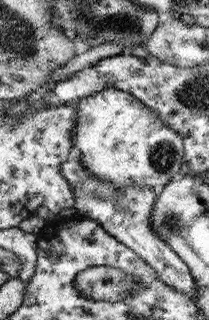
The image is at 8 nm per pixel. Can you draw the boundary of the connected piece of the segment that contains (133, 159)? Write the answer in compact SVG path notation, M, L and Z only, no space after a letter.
M105 85L97 88L95 92L91 95L86 95L75 101L77 105L77 113L75 116L75 121L77 124L73 127L71 136L71 143L73 143L72 148L80 151L81 165L85 169L89 169L90 173L93 173L97 179L105 181L105 183L113 183L115 187L119 189L125 189L125 187L135 187L135 185L145 185L145 187L151 187L157 194L170 183L171 179L179 173L181 165L183 165L183 143L181 143L181 135L177 134L173 129L167 126L166 122L159 117L155 110L149 109L142 101L139 101L134 94L123 92L119 89L115 89L113 86Z

